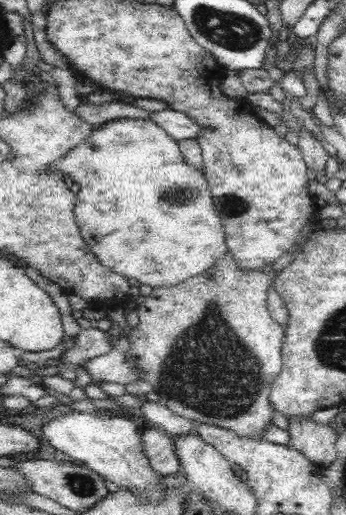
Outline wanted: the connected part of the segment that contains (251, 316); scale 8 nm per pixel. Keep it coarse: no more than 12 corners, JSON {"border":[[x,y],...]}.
{"border":[[228,252],[137,305],[159,404],[259,441],[275,427],[276,277]]}

